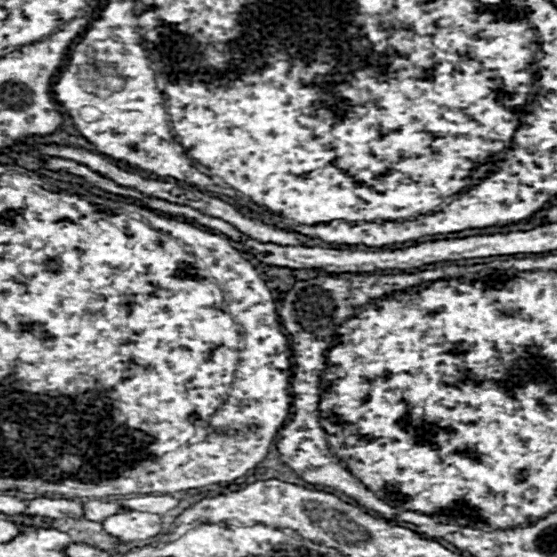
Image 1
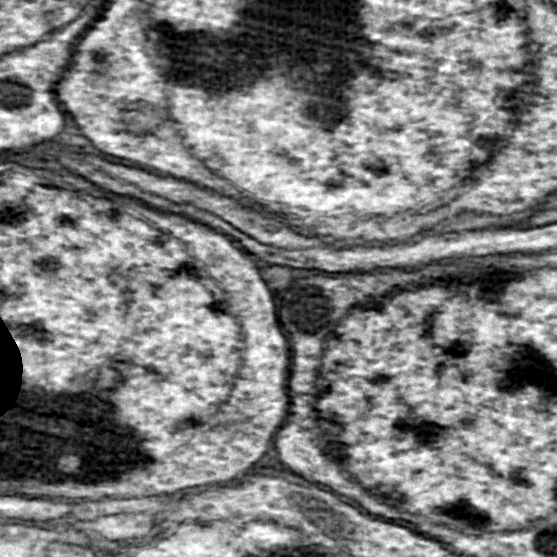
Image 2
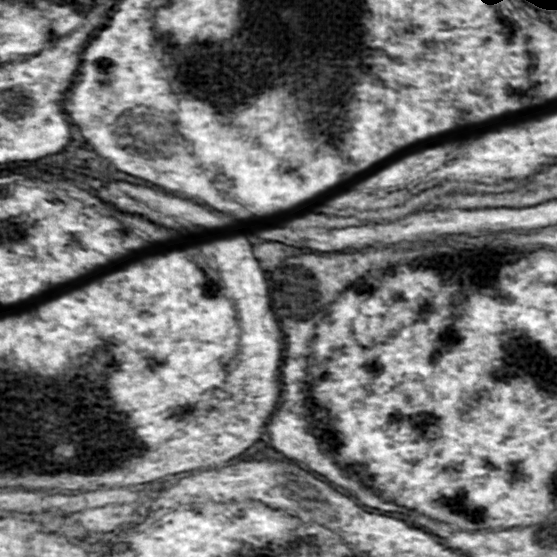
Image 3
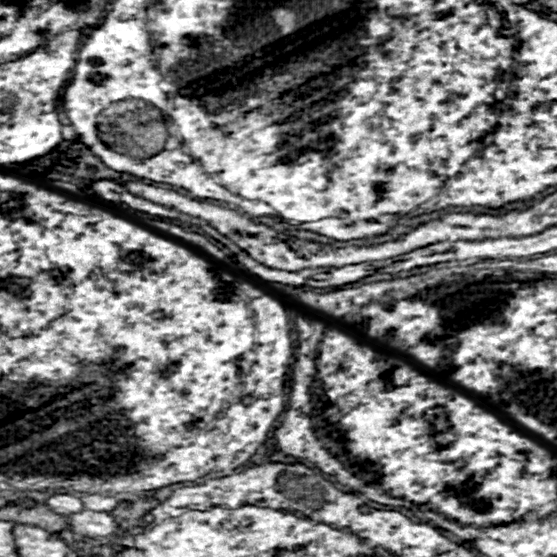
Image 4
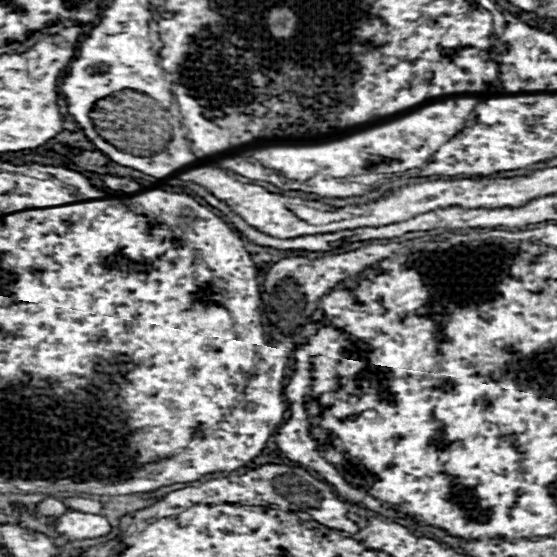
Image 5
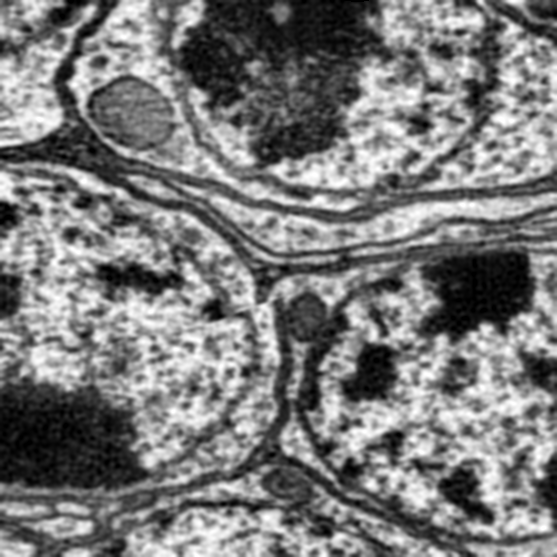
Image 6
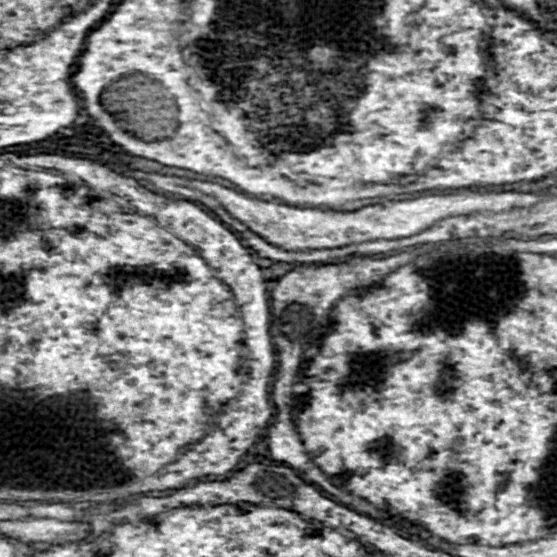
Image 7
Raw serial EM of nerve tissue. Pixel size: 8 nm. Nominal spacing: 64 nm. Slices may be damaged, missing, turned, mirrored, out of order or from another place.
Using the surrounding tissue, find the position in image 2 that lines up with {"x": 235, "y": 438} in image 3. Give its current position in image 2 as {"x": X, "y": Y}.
{"x": 240, "y": 452}

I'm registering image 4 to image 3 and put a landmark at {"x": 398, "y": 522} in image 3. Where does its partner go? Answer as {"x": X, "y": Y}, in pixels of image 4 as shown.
{"x": 407, "y": 517}

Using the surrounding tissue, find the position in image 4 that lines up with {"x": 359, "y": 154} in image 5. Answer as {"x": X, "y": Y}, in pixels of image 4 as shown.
{"x": 367, "y": 187}

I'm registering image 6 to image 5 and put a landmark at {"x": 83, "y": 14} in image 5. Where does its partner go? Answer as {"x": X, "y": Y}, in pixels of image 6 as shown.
{"x": 83, "y": 12}

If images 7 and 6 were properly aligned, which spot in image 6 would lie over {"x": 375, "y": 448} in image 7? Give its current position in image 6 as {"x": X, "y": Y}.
{"x": 383, "y": 445}

